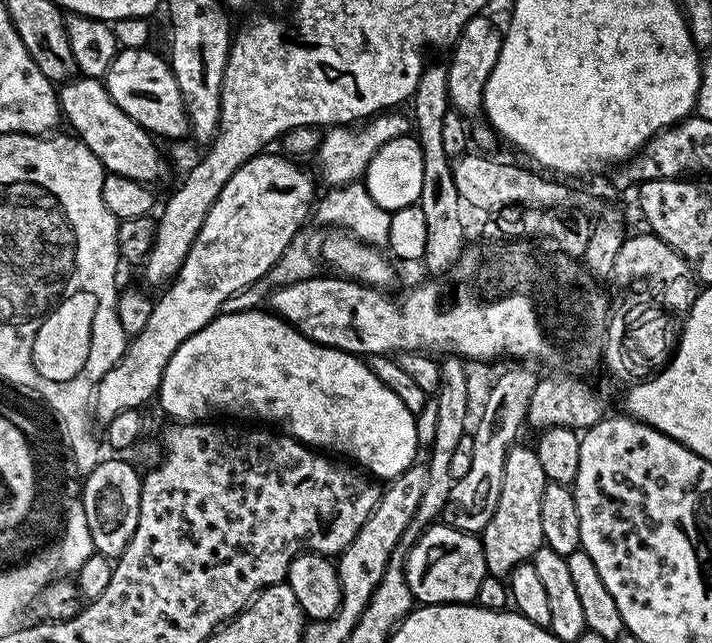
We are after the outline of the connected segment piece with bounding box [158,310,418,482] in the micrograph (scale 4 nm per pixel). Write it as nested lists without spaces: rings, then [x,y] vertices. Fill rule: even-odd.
[[[271,310],[260,311],[221,311],[220,315],[215,316],[205,328],[198,330],[198,334],[186,338],[186,342],[182,342],[182,346],[178,346],[178,350],[174,350],[174,358],[170,358],[170,362],[166,366],[158,393],[161,410],[166,415],[172,416],[168,418],[176,422],[208,422],[215,417],[212,416],[215,412],[221,412],[224,416],[245,416],[248,420],[265,420],[268,423],[265,425],[275,426],[277,429],[283,430],[287,435],[293,436],[301,444],[307,444],[313,450],[323,450],[325,453],[335,454],[337,457],[349,456],[353,460],[353,462],[351,461],[353,465],[361,464],[361,466],[356,466],[363,469],[369,477],[380,482],[391,482],[408,468],[411,468],[417,459],[416,451],[418,451],[416,418],[414,413],[406,410],[406,406],[402,406],[402,398],[398,398],[398,394],[394,394],[394,390],[390,390],[390,386],[382,386],[382,382],[378,382],[378,378],[369,370],[367,363],[357,353],[343,352],[337,348],[314,342],[303,336],[292,324],[287,324],[275,312]]]

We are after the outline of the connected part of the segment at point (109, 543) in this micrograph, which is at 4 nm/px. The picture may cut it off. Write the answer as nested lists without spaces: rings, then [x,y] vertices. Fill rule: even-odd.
[[[112,458],[116,460],[101,459],[98,466],[89,476],[83,477],[84,492],[82,499],[85,506],[86,521],[90,528],[90,537],[93,538],[93,546],[99,555],[109,558],[121,556],[130,542],[134,538],[134,530],[138,526],[138,510],[140,509],[140,481],[141,473],[136,473],[136,468],[132,464],[127,464],[124,458]]]

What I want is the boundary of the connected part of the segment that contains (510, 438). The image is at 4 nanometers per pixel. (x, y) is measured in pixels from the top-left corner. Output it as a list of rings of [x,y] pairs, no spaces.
[[[512,368],[493,382],[492,389],[484,400],[484,413],[481,414],[476,429],[471,433],[474,438],[474,462],[463,478],[453,480],[452,489],[444,503],[443,523],[450,525],[451,528],[461,528],[464,532],[480,534],[483,533],[486,522],[494,518],[494,510],[498,510],[498,498],[502,498],[502,476],[506,474],[506,454],[519,441],[516,439],[520,436],[520,427],[528,424],[530,398],[534,394],[537,383],[538,376],[528,368]]]

